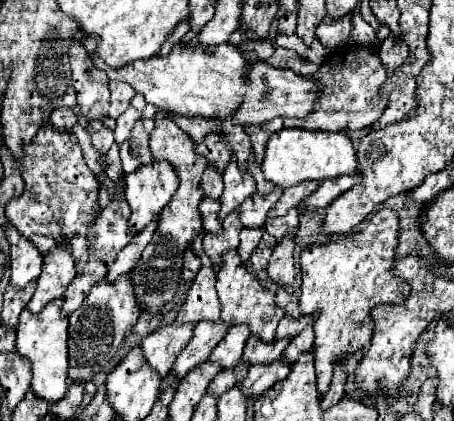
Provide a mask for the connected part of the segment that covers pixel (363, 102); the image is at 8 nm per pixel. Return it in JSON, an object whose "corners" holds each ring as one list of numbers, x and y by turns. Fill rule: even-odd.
{"corners":[[342,45,326,57,312,79,320,87,312,115,304,119,284,119,284,127,300,127,308,131,352,131,374,125,384,113,386,97,380,95,380,89,384,87,388,73,378,57,378,47]]}

